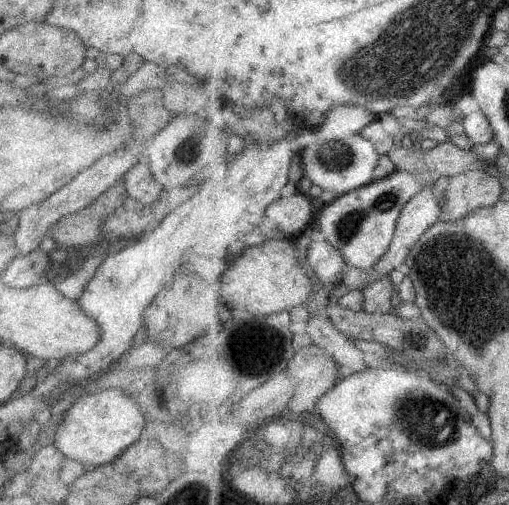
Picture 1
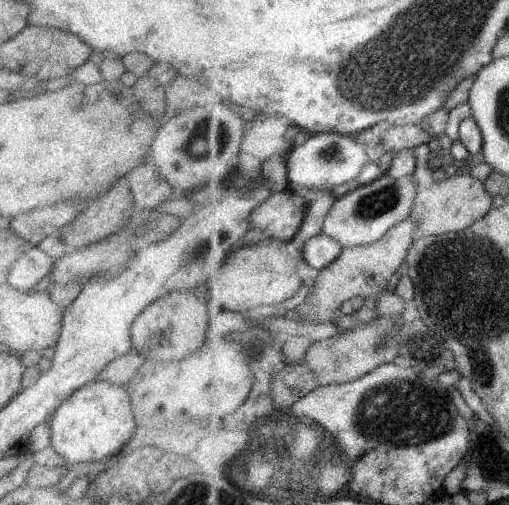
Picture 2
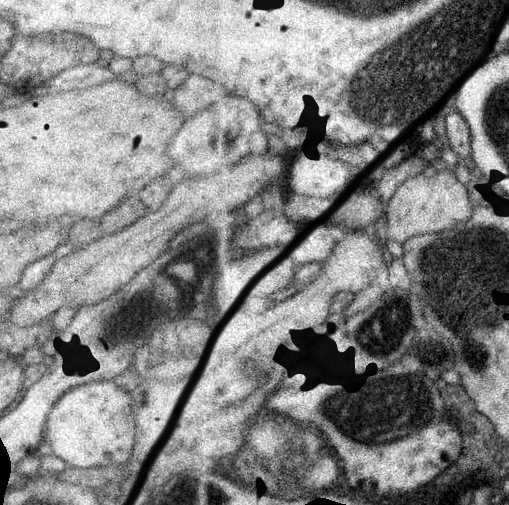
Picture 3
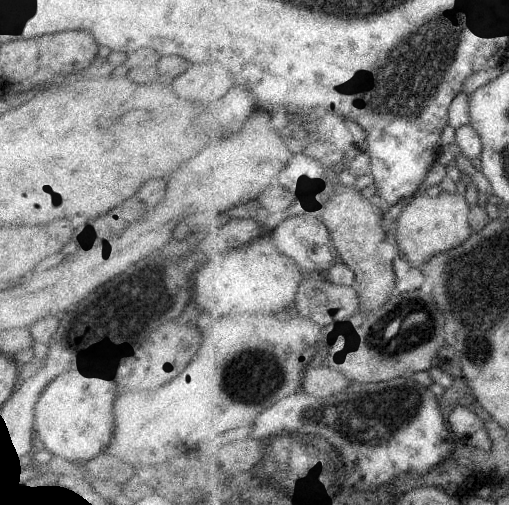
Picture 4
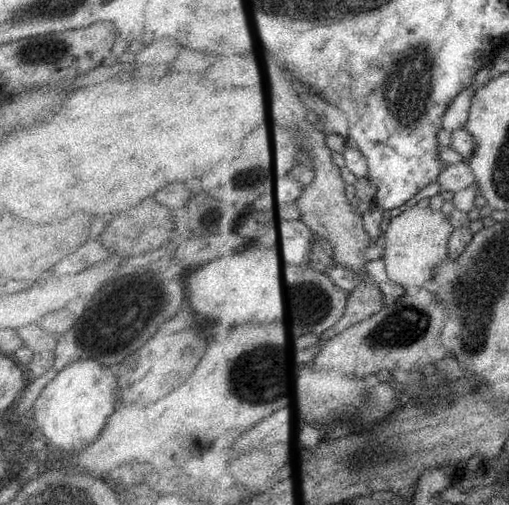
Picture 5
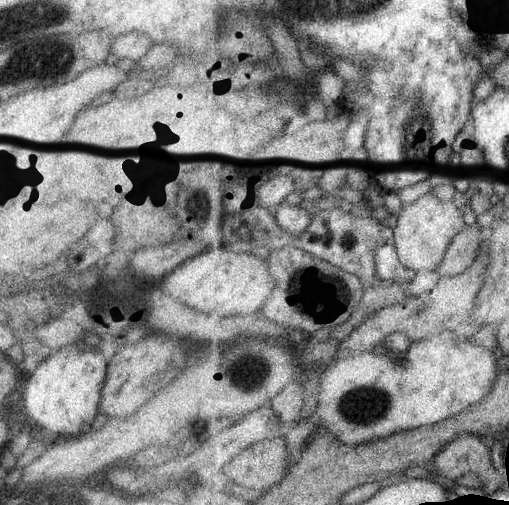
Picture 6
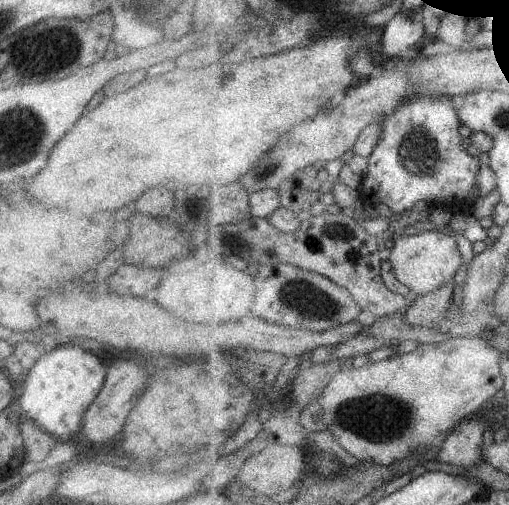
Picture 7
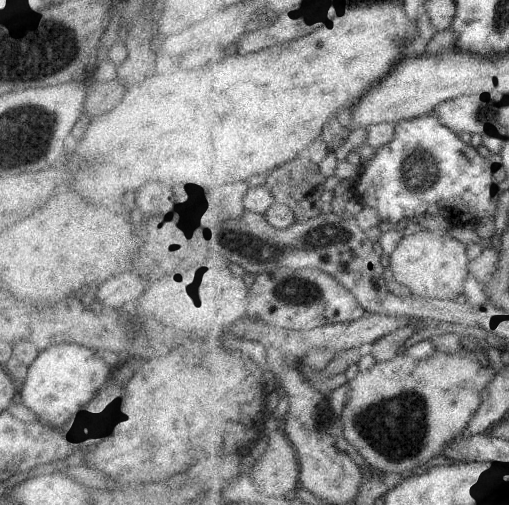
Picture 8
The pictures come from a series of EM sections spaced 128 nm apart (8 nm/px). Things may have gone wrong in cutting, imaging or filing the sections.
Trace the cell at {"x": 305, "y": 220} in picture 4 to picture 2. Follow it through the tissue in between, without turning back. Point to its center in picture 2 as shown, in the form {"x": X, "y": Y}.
{"x": 320, "y": 251}

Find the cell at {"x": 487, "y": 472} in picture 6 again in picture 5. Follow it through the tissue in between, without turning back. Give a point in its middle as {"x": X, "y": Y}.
{"x": 426, "y": 495}

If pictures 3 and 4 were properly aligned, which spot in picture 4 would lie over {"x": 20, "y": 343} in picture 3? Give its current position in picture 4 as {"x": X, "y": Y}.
{"x": 16, "y": 340}

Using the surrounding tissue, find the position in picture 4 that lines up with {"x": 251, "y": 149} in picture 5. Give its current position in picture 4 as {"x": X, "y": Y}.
{"x": 237, "y": 151}

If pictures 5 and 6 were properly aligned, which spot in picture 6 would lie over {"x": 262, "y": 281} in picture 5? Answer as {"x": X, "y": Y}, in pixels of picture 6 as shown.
{"x": 250, "y": 276}

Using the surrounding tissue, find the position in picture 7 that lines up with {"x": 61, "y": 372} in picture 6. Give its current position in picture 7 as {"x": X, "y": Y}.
{"x": 60, "y": 379}

